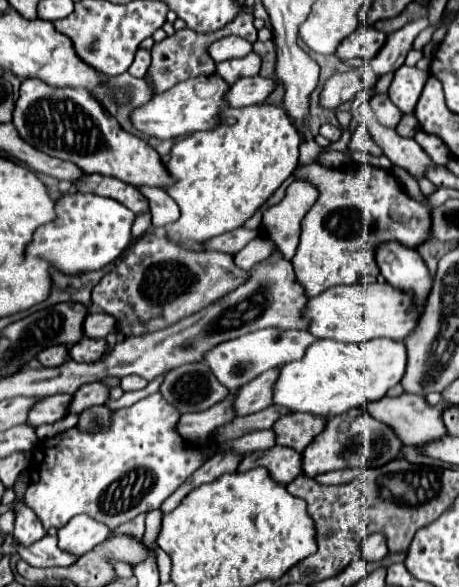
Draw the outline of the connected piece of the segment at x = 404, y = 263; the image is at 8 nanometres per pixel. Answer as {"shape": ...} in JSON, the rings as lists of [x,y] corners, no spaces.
{"shape":[[[384,242],[376,248],[376,262],[386,282],[394,288],[412,292],[418,312],[424,312],[432,278],[418,250],[400,242]]]}

